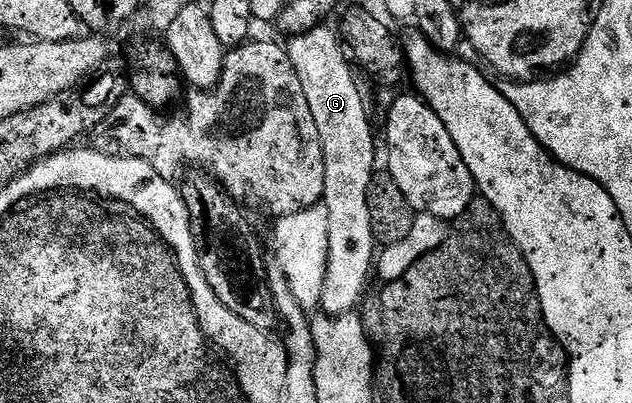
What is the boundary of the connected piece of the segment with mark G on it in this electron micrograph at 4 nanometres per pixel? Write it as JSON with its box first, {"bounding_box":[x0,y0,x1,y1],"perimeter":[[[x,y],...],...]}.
{"bounding_box":[287,25,377,315],"perimeter":[[[322,25],[294,35],[288,40],[287,50],[295,73],[299,73],[299,85],[303,85],[323,145],[323,205],[329,214],[329,252],[320,310],[327,315],[348,315],[358,310],[357,302],[364,297],[369,275],[371,279],[375,267],[369,190],[375,174],[373,166],[377,163],[377,143],[373,140],[373,123],[369,120],[361,87],[353,76],[354,64],[338,32],[334,28],[333,31],[329,25]]]}

